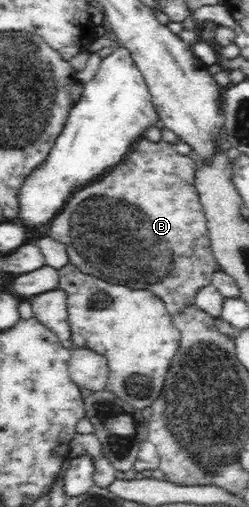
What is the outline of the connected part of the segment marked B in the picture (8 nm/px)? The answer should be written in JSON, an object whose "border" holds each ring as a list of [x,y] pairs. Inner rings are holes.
{"border":[[[145,137],[140,138],[132,144],[123,160],[105,171],[100,180],[74,192],[62,212],[51,220],[50,236],[66,246],[70,263],[84,273],[107,280],[110,284],[120,283],[131,288],[150,290],[166,303],[171,315],[178,314],[182,308],[195,304],[197,290],[210,285],[212,272],[221,270],[211,251],[207,219],[194,178],[196,159],[181,155],[172,143],[162,140],[150,142]]]}

